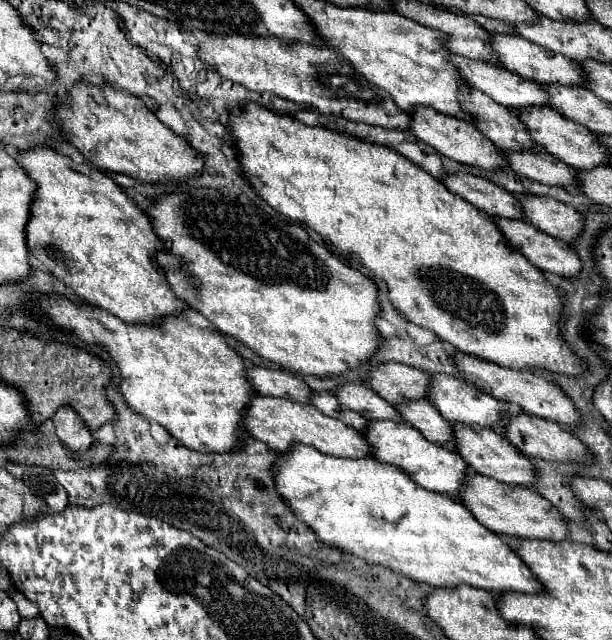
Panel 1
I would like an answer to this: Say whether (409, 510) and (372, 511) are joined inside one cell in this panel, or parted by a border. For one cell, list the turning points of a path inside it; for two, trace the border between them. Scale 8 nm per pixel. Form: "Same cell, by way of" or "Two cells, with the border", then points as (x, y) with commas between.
Same cell, by way of (393, 505)

